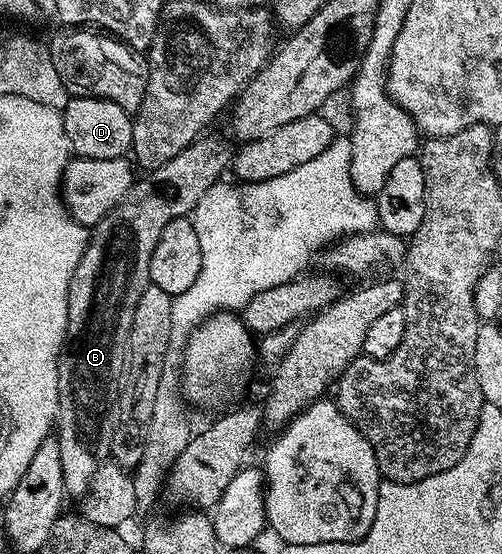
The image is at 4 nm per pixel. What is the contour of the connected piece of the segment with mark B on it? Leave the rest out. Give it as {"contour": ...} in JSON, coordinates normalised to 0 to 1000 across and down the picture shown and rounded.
{"contour":[[[414,242],[398,244],[396,251],[386,253],[376,265],[361,271],[361,278],[353,278],[353,285],[337,285],[337,292],[329,292],[329,300],[319,303],[299,305],[297,314],[287,321],[271,323],[267,336],[257,343],[257,350],[243,361],[227,379],[209,394],[201,394],[197,404],[187,406],[185,417],[179,421],[173,449],[161,458],[161,473],[153,473],[153,487],[145,487],[145,502],[137,509],[137,538],[133,540],[133,610],[125,617],[125,632],[118,637],[118,688],[114,690],[114,704],[118,706],[118,747],[114,753],[114,792],[122,805],[122,848],[125,850],[125,884],[135,897],[151,895],[163,899],[171,895],[175,884],[181,883],[181,874],[189,868],[193,848],[209,836],[221,821],[221,800],[225,798],[225,762],[229,760],[229,735],[233,733],[233,718],[237,704],[245,691],[249,677],[249,659],[253,655],[253,619],[257,617],[257,603],[265,588],[265,560],[273,560],[273,543],[281,540],[281,523],[289,523],[295,513],[301,511],[301,496],[297,495],[297,473],[305,466],[305,449],[313,446],[313,430],[321,430],[321,415],[329,415],[329,408],[337,408],[337,401],[345,401],[363,390],[378,392],[388,381],[392,365],[400,365],[400,357],[408,350],[408,343],[416,343],[416,336],[438,330],[446,323],[444,309],[450,312],[460,300],[460,285],[464,280],[464,260],[458,251],[442,253],[436,245],[412,245]]]}

